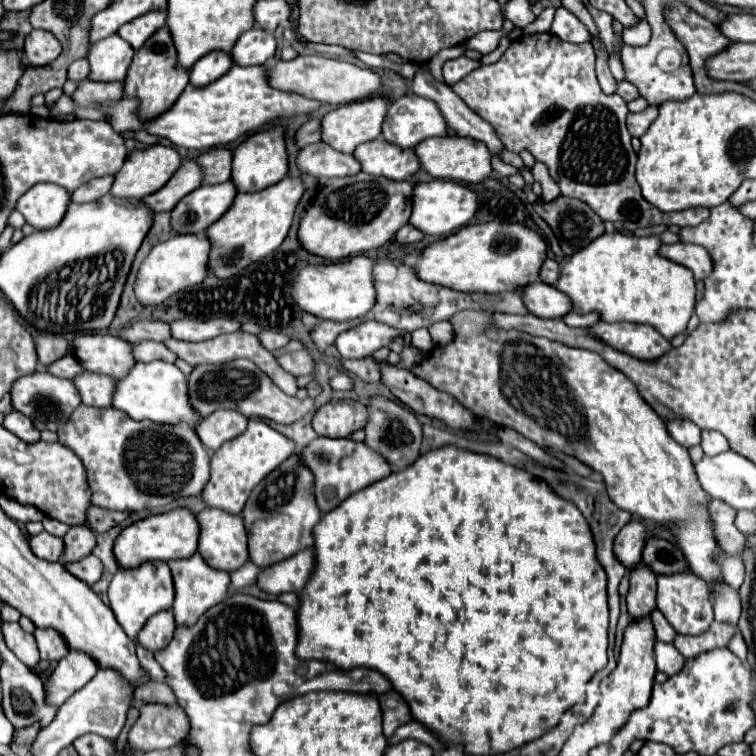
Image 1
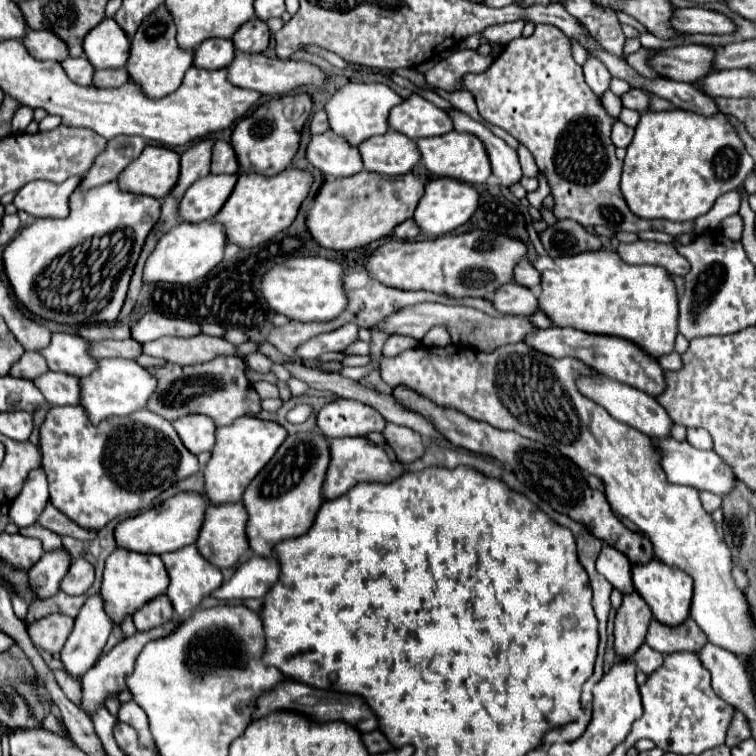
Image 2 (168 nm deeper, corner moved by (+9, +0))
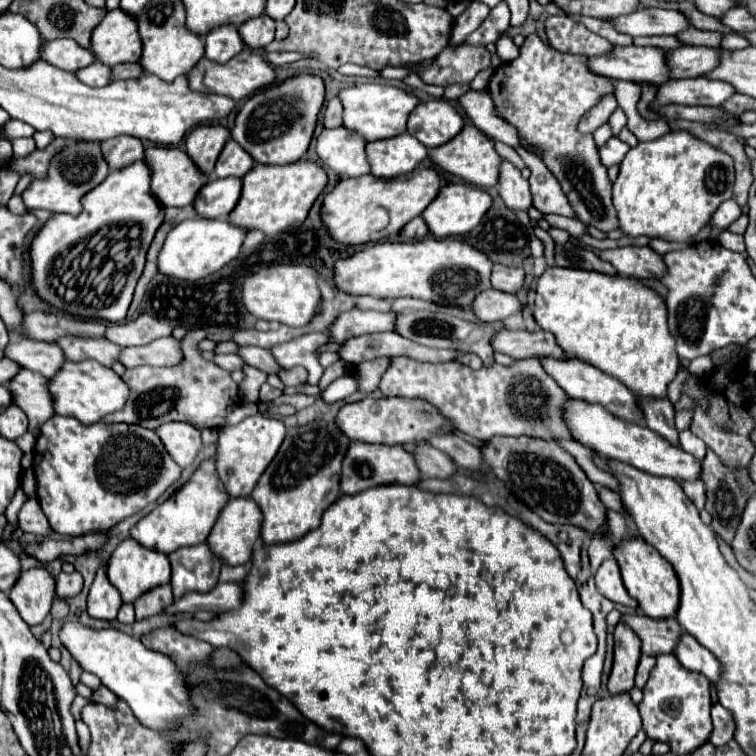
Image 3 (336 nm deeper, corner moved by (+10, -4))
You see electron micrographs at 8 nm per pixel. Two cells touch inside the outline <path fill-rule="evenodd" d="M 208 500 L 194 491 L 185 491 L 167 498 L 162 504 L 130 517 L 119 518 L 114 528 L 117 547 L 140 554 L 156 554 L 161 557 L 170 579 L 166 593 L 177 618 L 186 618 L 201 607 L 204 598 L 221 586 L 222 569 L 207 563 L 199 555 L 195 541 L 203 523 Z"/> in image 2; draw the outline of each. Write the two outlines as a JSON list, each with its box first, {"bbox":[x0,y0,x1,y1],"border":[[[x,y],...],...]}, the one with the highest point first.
[{"bbox":[114,491,208,557],"border":[[[185,491],[167,498],[162,504],[130,517],[119,518],[114,528],[117,547],[140,554],[156,554],[159,557],[168,552],[181,550],[195,544],[203,523],[208,500],[194,491]]]},{"bbox":[161,544,224,618],"border":[[[194,544],[185,546],[179,551],[168,552],[161,555],[161,561],[163,561],[163,565],[165,565],[166,572],[170,579],[166,596],[168,596],[168,600],[171,601],[174,614],[177,615],[177,618],[186,618],[192,615],[195,610],[201,607],[203,599],[212,595],[224,581],[221,572],[222,569],[207,563],[207,560],[204,560],[203,557],[199,555],[198,549]]]}]

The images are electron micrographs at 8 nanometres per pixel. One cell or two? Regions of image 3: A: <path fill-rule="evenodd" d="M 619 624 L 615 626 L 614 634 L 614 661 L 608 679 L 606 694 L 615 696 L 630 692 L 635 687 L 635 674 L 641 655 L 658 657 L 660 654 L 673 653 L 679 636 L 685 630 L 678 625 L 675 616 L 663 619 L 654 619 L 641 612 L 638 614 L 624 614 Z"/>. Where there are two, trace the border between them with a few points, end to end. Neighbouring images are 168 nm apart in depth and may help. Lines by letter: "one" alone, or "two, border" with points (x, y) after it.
A: two, border (621, 620), (637, 637), (641, 654)

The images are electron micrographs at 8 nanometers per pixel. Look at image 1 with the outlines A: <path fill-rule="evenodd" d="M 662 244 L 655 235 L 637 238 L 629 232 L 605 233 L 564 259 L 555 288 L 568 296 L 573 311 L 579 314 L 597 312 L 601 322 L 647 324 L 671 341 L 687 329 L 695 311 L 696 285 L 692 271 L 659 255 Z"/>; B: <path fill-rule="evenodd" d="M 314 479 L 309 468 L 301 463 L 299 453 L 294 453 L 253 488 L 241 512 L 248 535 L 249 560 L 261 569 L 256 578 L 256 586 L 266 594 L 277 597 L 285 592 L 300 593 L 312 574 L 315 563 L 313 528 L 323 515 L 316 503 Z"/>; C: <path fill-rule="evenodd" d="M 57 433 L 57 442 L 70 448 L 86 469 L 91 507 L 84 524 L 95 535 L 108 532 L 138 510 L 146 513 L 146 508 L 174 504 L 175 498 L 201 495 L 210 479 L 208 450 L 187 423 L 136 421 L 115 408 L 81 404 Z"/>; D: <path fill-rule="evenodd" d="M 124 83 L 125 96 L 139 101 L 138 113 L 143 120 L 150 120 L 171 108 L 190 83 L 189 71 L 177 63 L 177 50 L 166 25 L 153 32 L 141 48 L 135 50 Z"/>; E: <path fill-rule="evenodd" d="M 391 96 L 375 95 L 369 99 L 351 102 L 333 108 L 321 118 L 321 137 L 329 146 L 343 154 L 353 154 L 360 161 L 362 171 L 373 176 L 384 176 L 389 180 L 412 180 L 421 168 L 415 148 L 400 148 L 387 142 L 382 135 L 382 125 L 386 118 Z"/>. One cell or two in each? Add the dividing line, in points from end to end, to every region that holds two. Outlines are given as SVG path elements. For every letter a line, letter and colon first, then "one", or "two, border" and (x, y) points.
A: one
B: two, border (312, 547), (297, 551), (287, 558), (271, 563), (261, 569)
C: two, border (91, 506), (96, 505), (107, 509), (127, 511), (130, 515)
D: one
E: two, border (380, 137), (378, 136), (370, 141), (360, 143), (353, 150), (353, 153)

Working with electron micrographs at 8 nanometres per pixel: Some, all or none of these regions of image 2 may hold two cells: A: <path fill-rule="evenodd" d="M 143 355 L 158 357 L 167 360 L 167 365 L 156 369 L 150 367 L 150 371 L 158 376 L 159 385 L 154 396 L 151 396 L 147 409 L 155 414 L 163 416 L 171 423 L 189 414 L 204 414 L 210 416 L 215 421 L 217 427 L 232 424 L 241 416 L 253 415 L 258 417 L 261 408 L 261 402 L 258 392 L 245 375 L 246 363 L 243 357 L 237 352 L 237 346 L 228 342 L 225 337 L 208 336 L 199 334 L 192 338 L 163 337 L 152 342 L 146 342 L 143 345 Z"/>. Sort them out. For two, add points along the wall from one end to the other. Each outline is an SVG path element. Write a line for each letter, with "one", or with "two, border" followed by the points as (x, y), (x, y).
A: two, border (239, 356), (217, 355), (208, 361), (193, 364), (167, 363)

